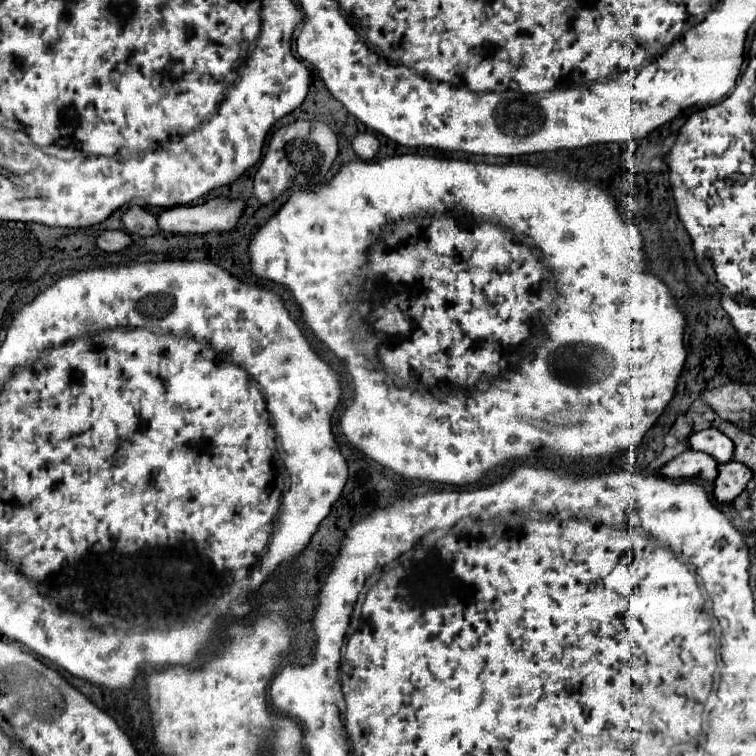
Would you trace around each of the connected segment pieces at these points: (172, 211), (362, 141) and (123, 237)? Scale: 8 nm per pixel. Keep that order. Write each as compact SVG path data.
M218 196L218 198L212 198L212 200L204 202L202 206L168 208L158 218L160 218L160 228L164 232L172 232L172 234L210 234L210 232L224 234L224 232L230 232L238 226L242 212L244 212L244 202L242 200L230 200L230 198Z
M360 132L352 138L352 148L362 160L372 160L378 152L378 138L370 132Z
M106 230L98 236L96 244L104 250L104 252L120 252L124 248L128 248L132 244L130 236L126 232L120 230Z

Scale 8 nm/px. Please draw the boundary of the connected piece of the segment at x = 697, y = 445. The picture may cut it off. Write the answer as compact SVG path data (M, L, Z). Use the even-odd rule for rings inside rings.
M706 428L706 430L700 430L700 432L694 432L690 438L688 438L688 448L690 450L700 450L700 452L706 452L710 454L716 462L728 462L732 458L732 450L734 450L734 444L732 440L722 434L720 430L716 428Z

